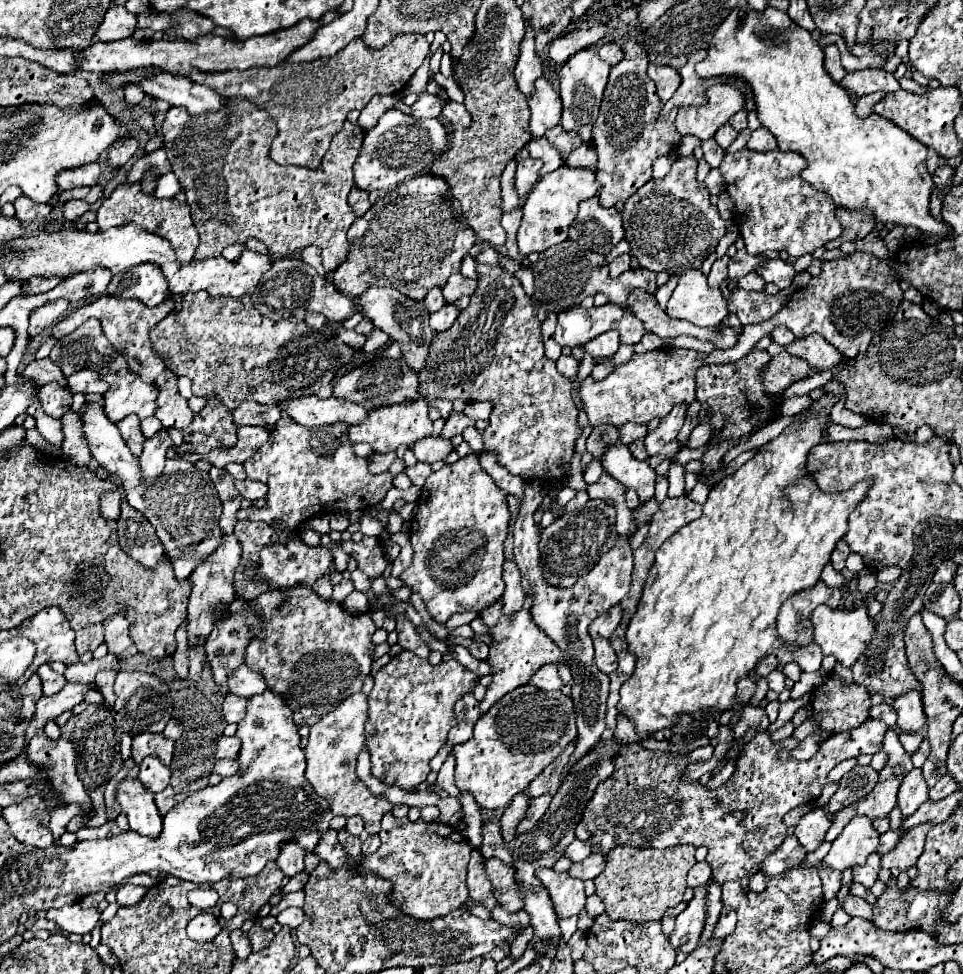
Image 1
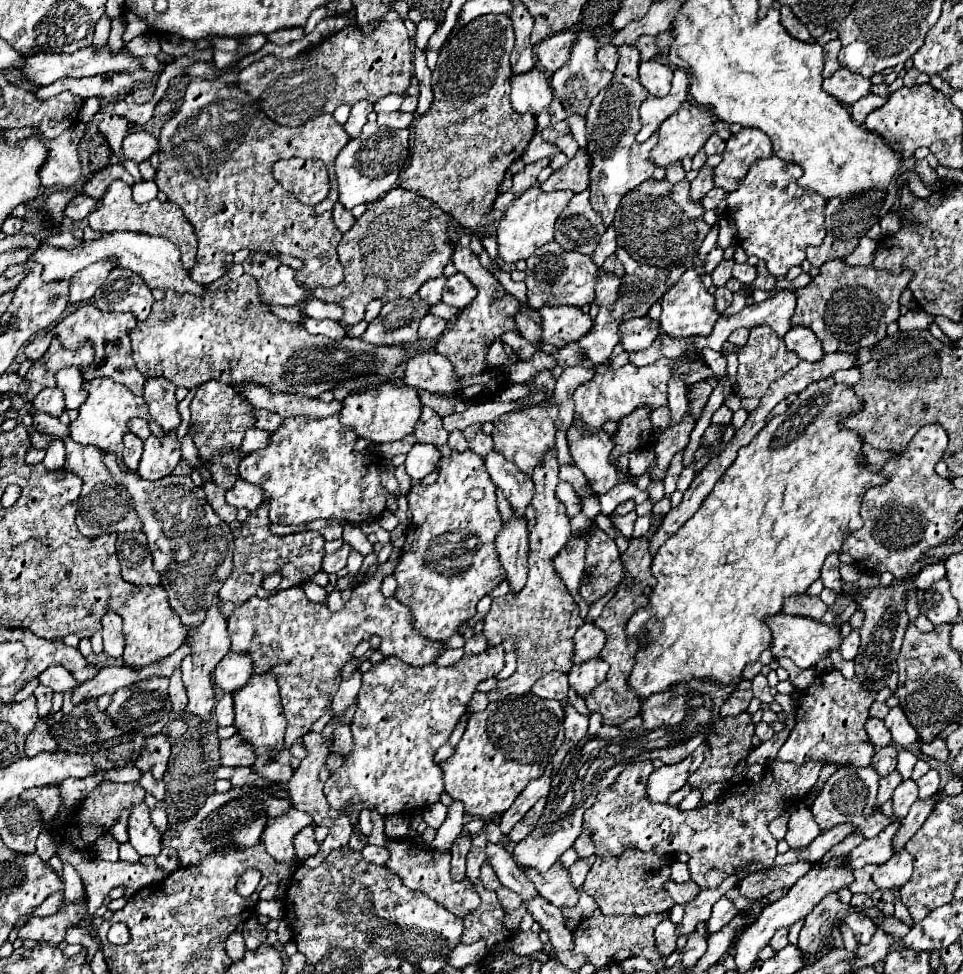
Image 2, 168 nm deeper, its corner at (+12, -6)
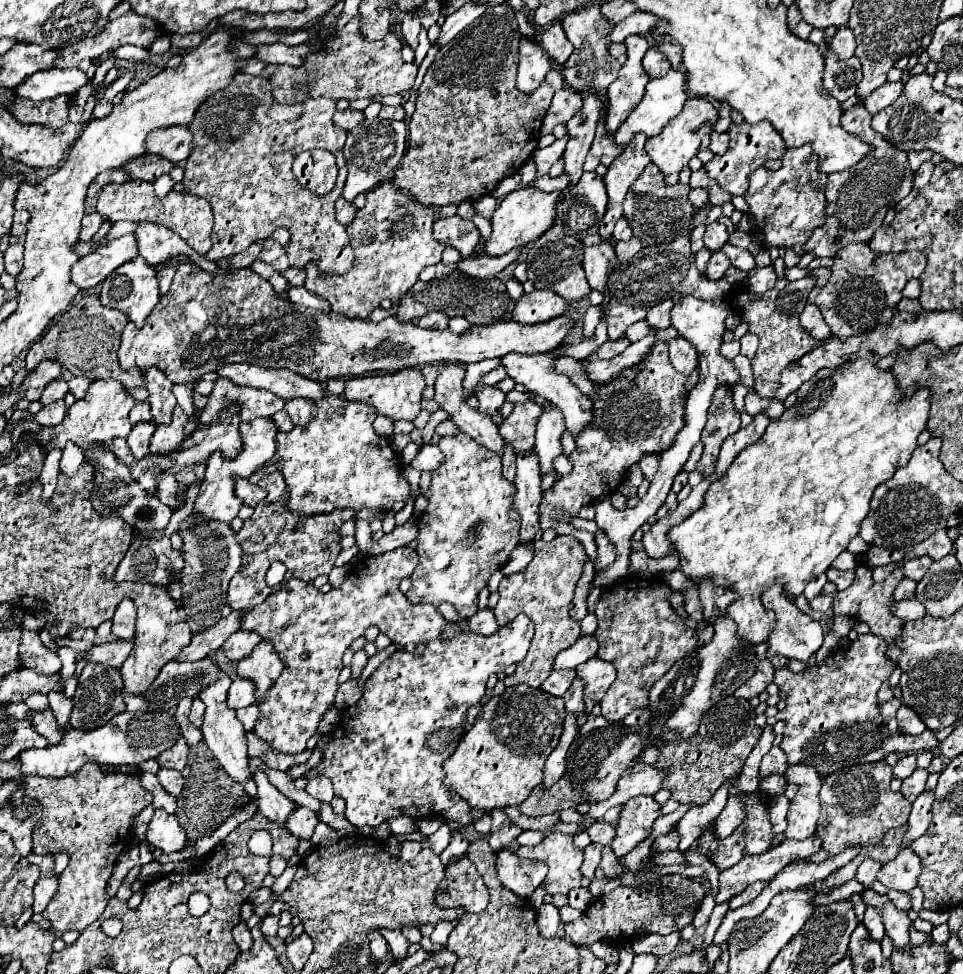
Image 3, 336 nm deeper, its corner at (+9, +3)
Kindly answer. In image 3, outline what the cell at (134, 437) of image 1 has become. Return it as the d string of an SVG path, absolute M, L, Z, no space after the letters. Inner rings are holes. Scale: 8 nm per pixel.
M137 423L137 425L133 425L131 435L127 437L127 443L129 443L131 453L137 459L143 459L149 453L147 447L149 447L149 437L153 435L153 429L155 429L155 423Z

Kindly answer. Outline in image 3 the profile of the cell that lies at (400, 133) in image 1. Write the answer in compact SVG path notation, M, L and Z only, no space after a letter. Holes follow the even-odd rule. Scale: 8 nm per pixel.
M375 117L373 121L365 121L353 131L349 131L343 147L343 155L347 159L347 169L349 169L343 187L343 197L347 201L353 201L359 193L367 193L379 183L389 181L393 177L393 171L397 169L397 165L405 155L405 135L407 135L407 125L403 121L389 121L379 117Z

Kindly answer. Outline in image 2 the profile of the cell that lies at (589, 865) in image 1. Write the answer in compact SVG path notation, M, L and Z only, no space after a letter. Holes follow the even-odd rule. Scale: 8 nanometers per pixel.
M590 856L590 858L582 858L582 860L578 860L578 862L576 862L576 864L574 864L572 868L570 868L570 876L572 876L572 884L574 884L576 888L584 884L584 878L586 878L588 870L592 868L594 860L596 860L596 856Z

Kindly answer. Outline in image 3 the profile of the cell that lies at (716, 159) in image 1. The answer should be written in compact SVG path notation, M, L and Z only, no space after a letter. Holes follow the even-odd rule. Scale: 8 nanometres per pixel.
M691 189L691 193L689 193L689 201L691 201L691 205L695 207L695 211L697 211L703 203L707 203L707 199L709 199L709 191L707 191L707 189Z

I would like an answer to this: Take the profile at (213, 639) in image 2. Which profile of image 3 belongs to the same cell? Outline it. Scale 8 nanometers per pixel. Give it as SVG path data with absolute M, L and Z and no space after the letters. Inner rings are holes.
M217 677L217 681L209 683L199 695L197 699L201 699L205 703L205 715L203 715L203 741L205 745L213 751L213 755L217 757L217 761L221 763L221 767L239 783L245 783L247 779L251 779L251 773L247 769L247 745L245 745L245 731L243 725L237 721L235 711L229 709L225 705L227 699L227 691L229 691L231 679L229 677Z

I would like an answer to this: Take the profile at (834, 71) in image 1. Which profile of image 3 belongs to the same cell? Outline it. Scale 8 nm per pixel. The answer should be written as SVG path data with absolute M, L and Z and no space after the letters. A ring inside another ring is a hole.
M839 27L835 37L831 39L831 43L827 43L827 49L833 51L841 61L853 57L855 53L855 37L853 31L849 27Z

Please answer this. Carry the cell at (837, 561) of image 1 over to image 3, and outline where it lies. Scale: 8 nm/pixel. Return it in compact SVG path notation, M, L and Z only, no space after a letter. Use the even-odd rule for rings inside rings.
M829 567L827 569L827 577L829 577L829 581L833 581L837 585L839 591L847 589L853 583L853 571L841 571L841 569Z

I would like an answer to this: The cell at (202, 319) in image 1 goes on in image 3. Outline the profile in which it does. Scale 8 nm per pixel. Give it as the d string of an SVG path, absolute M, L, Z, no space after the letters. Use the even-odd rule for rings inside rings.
M179 263L173 277L171 289L167 295L161 295L153 313L145 319L145 325L137 329L133 323L127 323L121 335L119 347L119 365L129 369L137 365L141 371L149 367L161 369L173 383L193 383L209 371L217 371L225 363L251 363L259 367L287 367L297 375L303 375L317 383L327 383L329 379L341 379L347 375L363 375L369 371L399 371L403 367L423 367L427 363L439 361L461 361L473 363L489 357L503 357L511 351L515 353L545 353L555 349L571 331L571 317L559 317L541 325L521 325L515 321L497 321L493 325L473 327L471 333L457 335L437 329L423 329L411 323L399 323L395 317L387 317L381 323L373 325L365 319L341 317L333 311L329 313L309 313L299 311L289 299L277 297L269 281L261 279L249 267L239 269L231 275L209 275L193 263Z

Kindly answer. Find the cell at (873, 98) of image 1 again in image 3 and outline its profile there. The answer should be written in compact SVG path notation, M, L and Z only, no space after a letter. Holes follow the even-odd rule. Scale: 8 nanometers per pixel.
M883 83L879 89L875 89L869 97L863 99L865 109L875 115L877 111L883 111L887 105L891 105L903 89L903 83Z

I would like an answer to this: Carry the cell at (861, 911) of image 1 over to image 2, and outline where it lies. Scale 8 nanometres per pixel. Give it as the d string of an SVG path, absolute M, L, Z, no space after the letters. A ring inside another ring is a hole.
M852 912L846 918L846 926L856 934L856 940L860 944L868 944L870 938L874 936L874 930L876 930L876 924L868 916L864 916L860 912Z

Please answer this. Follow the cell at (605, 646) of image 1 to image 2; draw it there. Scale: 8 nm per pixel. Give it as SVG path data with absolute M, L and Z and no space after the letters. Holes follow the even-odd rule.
M592 658L584 664L572 666L572 670L568 672L568 680L570 680L570 686L576 690L576 694L580 698L586 698L588 694L594 692L598 684L604 682L606 672L608 672L606 662L602 662L600 658Z

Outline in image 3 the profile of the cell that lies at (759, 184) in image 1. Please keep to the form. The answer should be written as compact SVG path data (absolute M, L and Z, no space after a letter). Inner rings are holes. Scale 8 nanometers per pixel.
M811 145L787 149L777 171L761 165L749 175L749 189L743 197L749 205L755 229L761 227L757 231L763 235L765 247L785 247L797 255L803 253L813 229L825 225L825 183L827 175L817 169L817 155Z

